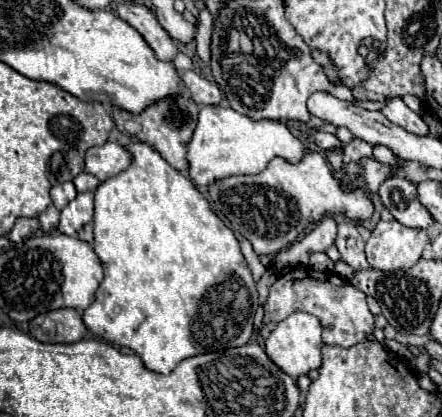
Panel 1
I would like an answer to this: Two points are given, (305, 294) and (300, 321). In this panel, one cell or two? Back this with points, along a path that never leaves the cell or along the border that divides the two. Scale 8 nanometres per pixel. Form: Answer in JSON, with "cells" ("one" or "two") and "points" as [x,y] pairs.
{"cells":"two","points":[[277,323],[285,320],[287,316],[291,316],[295,312],[308,312],[321,321],[321,326],[323,326],[322,339]]}

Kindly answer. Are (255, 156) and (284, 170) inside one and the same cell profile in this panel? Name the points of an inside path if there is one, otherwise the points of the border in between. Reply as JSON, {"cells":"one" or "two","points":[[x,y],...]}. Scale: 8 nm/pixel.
{"cells":"two","points":[[204,189],[215,180],[228,178],[229,176],[259,174],[276,157],[283,157],[295,163],[303,158],[307,149]]}

